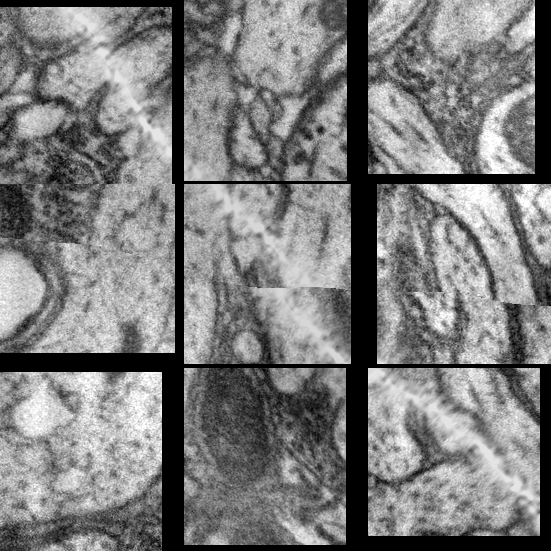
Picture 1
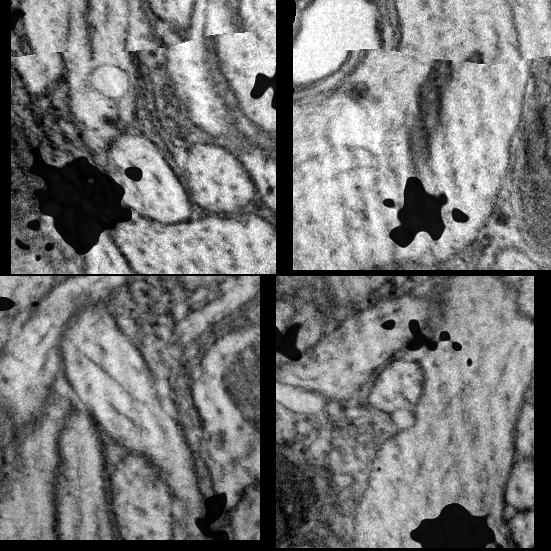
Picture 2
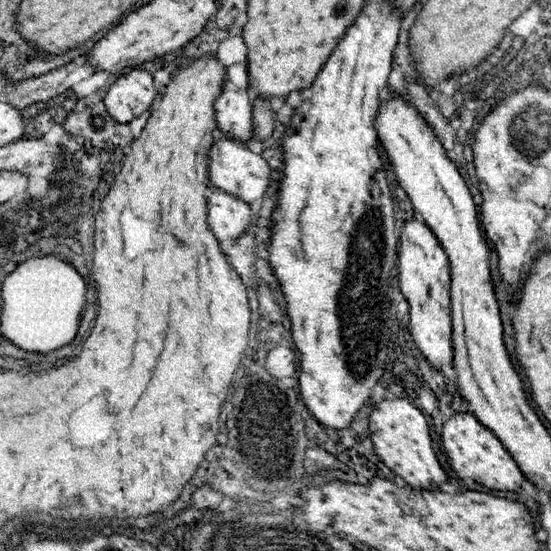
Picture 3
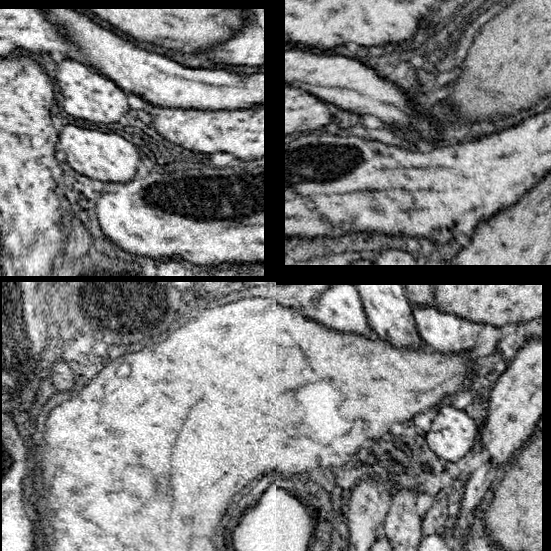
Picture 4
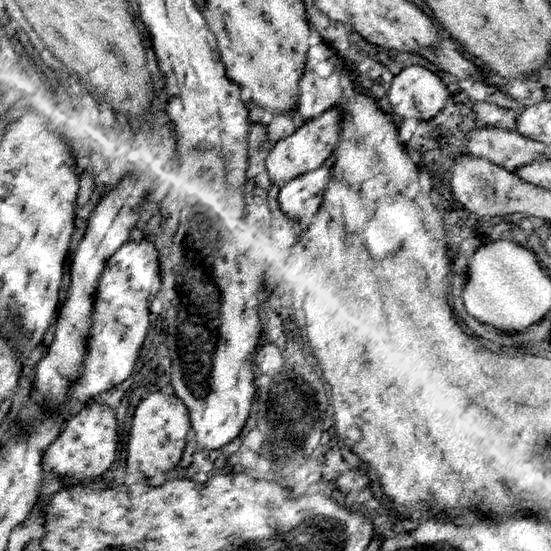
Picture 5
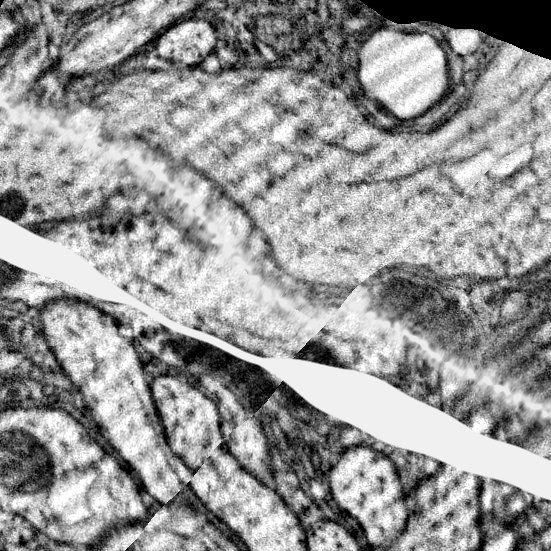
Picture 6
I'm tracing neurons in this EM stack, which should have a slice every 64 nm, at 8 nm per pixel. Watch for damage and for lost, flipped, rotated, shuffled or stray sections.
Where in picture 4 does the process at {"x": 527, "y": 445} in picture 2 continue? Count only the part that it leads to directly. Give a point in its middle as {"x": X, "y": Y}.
{"x": 443, "y": 333}

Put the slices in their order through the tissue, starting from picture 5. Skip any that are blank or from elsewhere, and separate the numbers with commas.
5, 4, 3, 6, 1, 2

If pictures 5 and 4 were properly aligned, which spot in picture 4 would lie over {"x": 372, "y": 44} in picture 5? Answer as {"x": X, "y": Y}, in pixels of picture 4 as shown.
{"x": 493, "y": 388}

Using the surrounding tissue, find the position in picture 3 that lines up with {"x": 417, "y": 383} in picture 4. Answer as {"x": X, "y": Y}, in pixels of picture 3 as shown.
{"x": 174, "y": 128}

